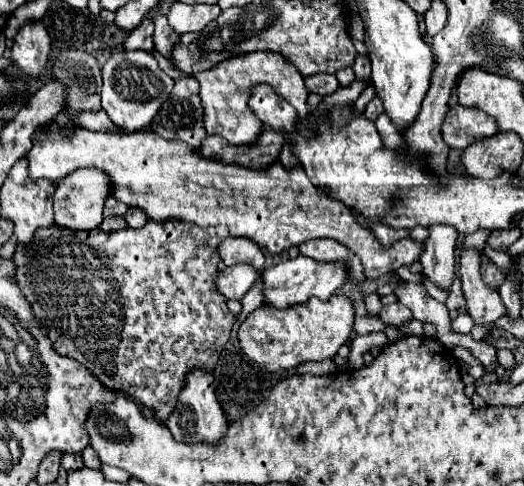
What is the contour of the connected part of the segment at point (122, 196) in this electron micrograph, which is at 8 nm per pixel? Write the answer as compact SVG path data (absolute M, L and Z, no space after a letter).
M80 126L72 128L72 132L66 132L66 128L62 128L60 134L58 130L50 132L50 128L38 130L34 134L34 146L24 158L28 160L28 172L32 180L46 178L46 180L58 182L68 174L76 172L78 168L98 168L110 180L110 196L128 206L142 208L148 214L148 218L156 222L184 220L184 222L194 222L202 228L226 224L232 238L248 236L258 246L266 248L270 254L280 254L290 246L300 246L308 238L336 238L340 244L350 248L360 258L364 276L368 280L388 276L396 272L400 266L412 264L422 254L422 246L418 242L412 242L410 238L400 240L400 244L394 244L394 248L382 248L374 232L360 226L354 220L352 212L340 200L330 198L322 188L314 186L300 166L286 170L280 162L274 162L262 170L252 170L240 164L226 164L214 158L206 158L198 150L190 148L188 144L180 140L162 140L160 136L154 136L154 132L134 132L134 134L92 132Z

